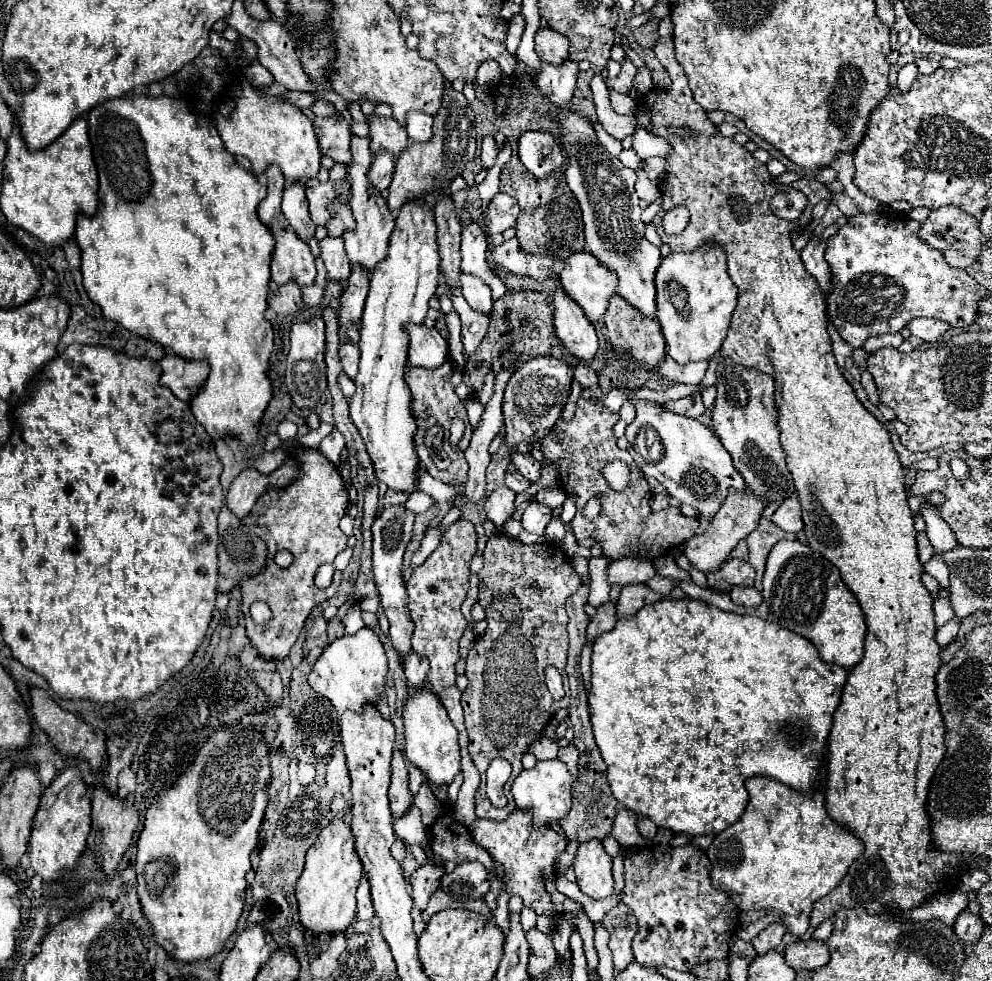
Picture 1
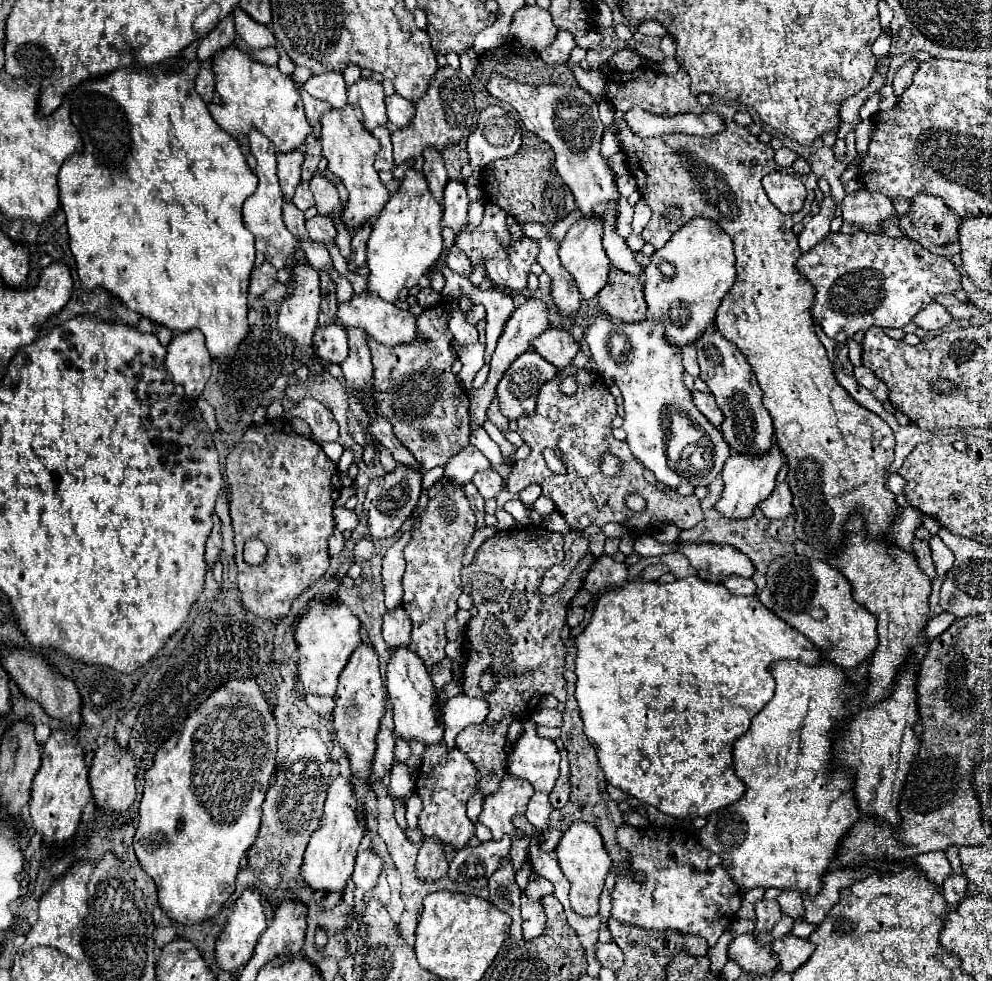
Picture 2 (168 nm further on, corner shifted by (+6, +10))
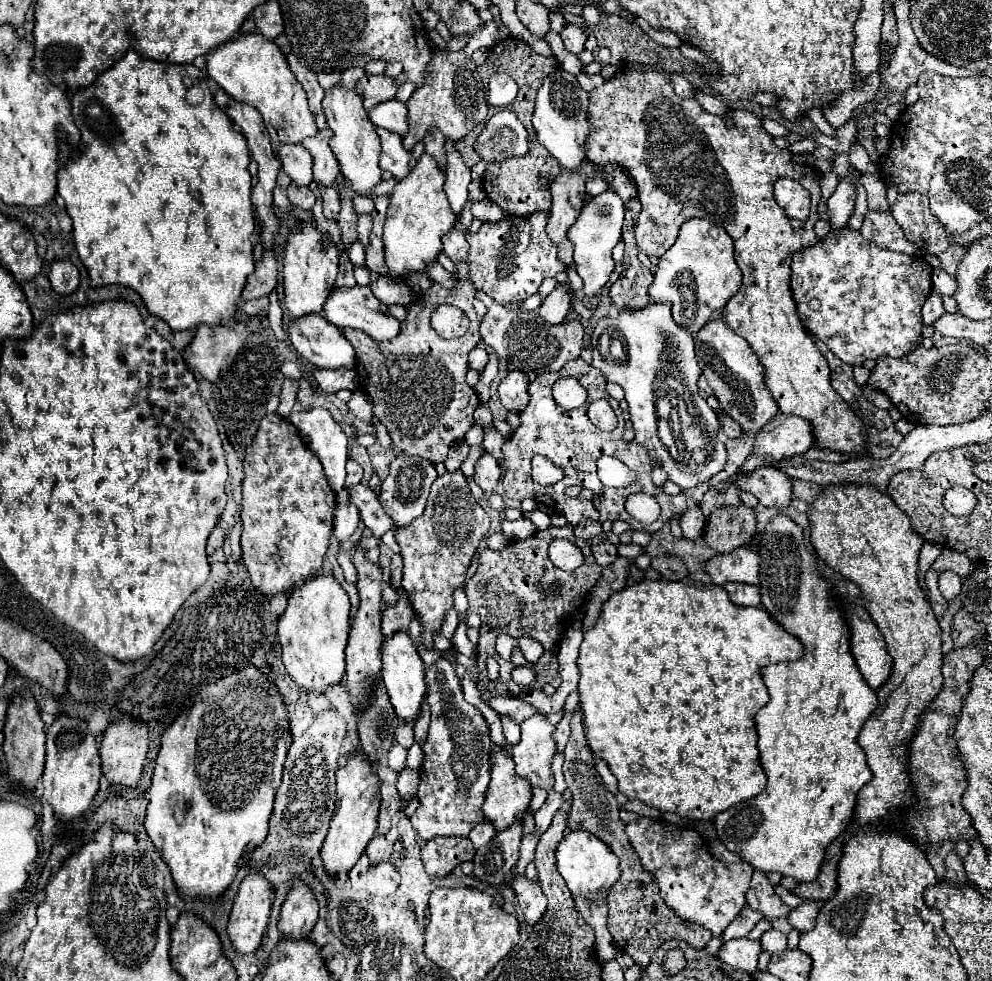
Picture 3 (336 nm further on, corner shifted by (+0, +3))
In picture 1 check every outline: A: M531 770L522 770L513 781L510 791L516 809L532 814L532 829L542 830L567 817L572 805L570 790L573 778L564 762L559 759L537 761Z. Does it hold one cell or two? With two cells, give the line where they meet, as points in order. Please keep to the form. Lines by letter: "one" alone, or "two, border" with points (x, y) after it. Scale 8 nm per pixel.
A: one

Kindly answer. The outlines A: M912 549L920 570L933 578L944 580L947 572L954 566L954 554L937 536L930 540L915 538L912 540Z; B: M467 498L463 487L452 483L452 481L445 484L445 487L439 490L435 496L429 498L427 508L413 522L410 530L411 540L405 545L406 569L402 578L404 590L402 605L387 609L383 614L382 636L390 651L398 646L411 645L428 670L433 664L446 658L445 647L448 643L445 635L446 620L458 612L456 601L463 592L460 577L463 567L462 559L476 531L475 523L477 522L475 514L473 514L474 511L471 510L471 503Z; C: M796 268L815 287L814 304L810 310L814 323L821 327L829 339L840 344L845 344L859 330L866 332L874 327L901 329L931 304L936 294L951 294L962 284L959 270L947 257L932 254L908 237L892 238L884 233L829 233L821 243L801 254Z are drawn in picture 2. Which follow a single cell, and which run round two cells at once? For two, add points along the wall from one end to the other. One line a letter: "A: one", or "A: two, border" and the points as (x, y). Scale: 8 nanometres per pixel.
A: two, border (928, 541), (931, 559), (936, 576)
B: two, border (402, 605), (401, 607), (408, 614), (411, 622), (409, 632), (411, 644)
C: one

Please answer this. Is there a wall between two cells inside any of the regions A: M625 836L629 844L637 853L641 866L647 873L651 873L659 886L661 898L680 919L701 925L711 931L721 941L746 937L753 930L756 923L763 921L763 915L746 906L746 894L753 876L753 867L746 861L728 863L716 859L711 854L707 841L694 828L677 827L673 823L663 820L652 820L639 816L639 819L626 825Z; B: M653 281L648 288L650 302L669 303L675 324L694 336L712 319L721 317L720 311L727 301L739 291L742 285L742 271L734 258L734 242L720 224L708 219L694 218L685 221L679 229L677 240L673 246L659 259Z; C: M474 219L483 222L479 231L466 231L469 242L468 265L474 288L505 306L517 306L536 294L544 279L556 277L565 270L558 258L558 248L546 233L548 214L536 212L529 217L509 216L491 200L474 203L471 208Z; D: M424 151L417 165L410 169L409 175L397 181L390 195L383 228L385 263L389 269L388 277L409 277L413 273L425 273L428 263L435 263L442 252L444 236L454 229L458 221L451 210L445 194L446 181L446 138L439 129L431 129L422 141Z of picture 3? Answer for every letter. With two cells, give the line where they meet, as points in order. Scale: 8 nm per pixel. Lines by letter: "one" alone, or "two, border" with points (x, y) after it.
A: two, border (746, 906), (725, 928), (721, 936)
B: one
C: two, border (510, 216), (498, 221), (483, 222)
D: two, border (425, 153), (429, 154), (435, 160), (437, 166), (444, 172)

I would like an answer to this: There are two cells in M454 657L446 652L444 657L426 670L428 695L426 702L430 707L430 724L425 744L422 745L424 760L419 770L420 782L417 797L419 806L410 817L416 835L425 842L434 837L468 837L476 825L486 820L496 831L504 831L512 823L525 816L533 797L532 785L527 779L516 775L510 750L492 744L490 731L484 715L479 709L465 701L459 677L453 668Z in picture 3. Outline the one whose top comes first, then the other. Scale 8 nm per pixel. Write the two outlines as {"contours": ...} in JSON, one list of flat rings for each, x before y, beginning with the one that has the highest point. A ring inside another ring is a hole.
{"contours":[[[446,652,433,667,426,670,428,695,425,701,430,707,430,724,425,744,422,745,425,759,418,771,420,782,416,794,419,806,410,817,416,835,425,842,434,837,468,837,471,829,484,821,482,806,490,782,490,751,493,744,484,715,465,701,461,681,455,675,453,664,454,657]],[[493,745,490,751,490,762,490,782,484,796,482,810,484,820,491,823,498,832,511,827,515,820,525,816,531,804,533,792,532,785,528,783,527,779,516,775,510,750]]]}

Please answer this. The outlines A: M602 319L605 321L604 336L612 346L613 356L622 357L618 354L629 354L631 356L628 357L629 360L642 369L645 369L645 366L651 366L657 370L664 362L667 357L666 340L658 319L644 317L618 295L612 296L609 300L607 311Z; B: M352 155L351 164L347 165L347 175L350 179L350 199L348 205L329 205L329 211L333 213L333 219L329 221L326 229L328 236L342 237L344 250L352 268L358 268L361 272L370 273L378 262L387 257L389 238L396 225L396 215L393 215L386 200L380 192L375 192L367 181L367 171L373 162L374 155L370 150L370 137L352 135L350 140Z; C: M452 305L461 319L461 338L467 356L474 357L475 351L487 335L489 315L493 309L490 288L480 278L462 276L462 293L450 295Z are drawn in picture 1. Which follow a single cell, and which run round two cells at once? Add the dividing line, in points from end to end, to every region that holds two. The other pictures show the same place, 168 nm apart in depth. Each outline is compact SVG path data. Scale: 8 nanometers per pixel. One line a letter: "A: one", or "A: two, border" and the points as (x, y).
A: one
B: two, border (348, 204), (355, 225), (353, 229), (342, 237)
C: two, border (462, 293), (466, 303), (476, 313), (485, 313), (487, 315)

